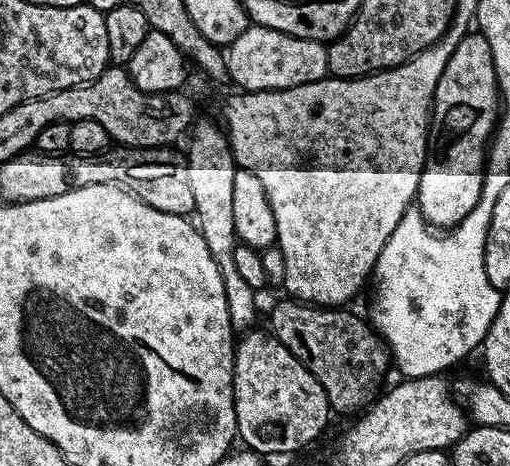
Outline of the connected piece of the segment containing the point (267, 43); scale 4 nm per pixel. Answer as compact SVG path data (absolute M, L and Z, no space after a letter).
M245 26L244 32L227 44L229 77L244 91L281 91L329 78L328 48L313 39L294 37L269 27Z

